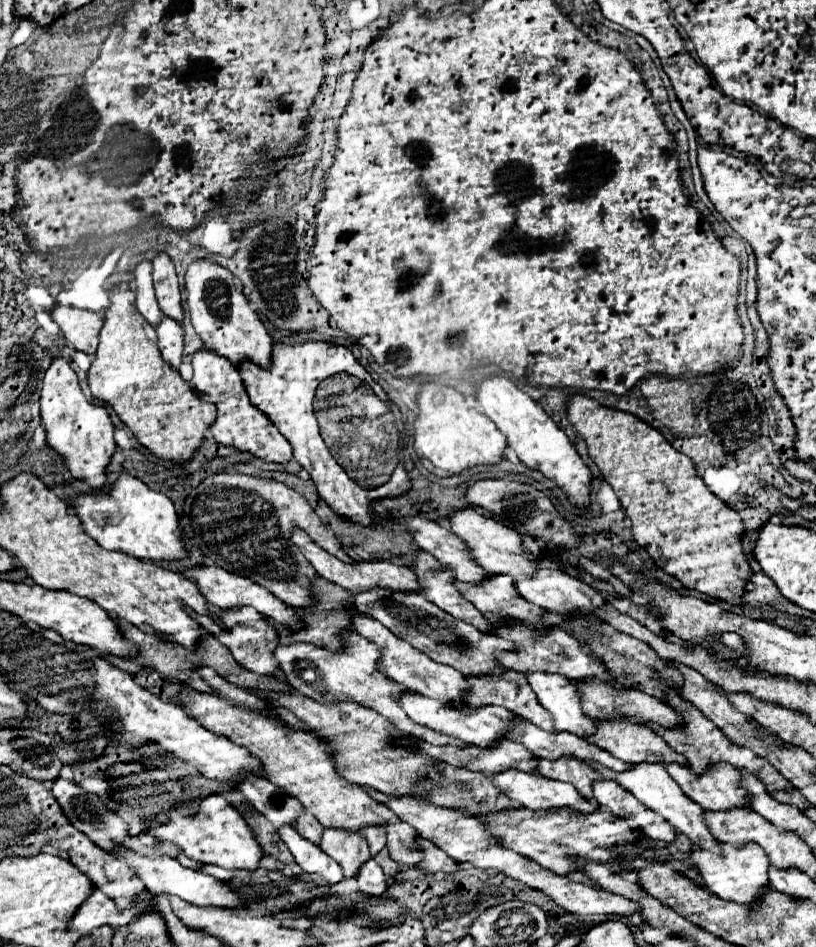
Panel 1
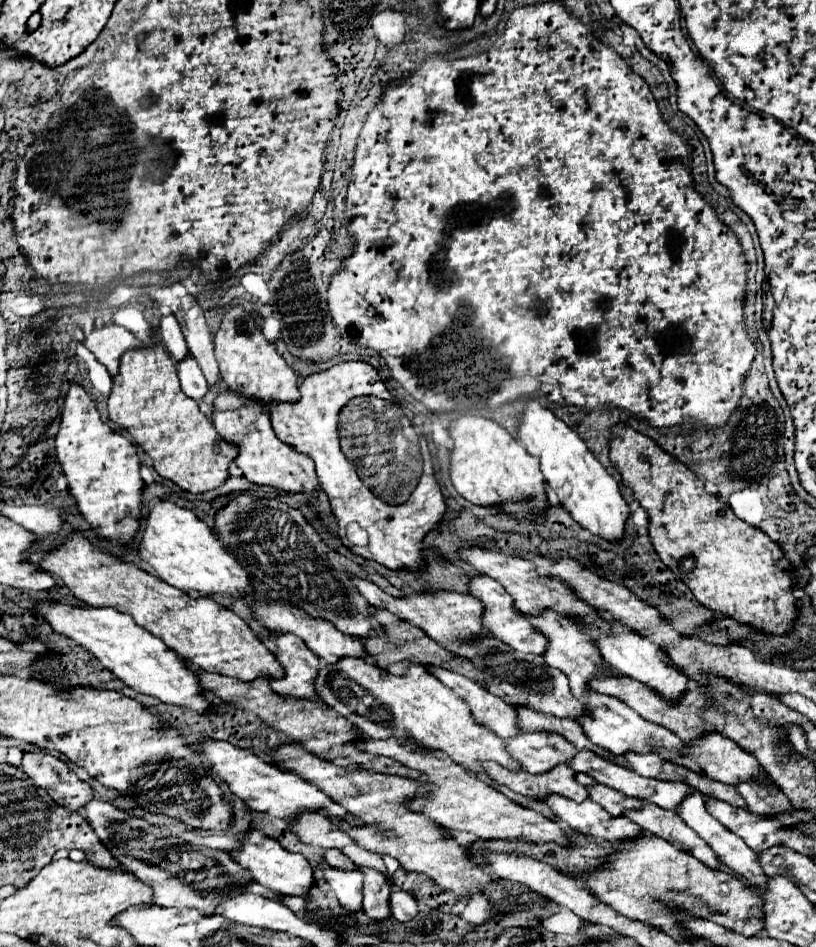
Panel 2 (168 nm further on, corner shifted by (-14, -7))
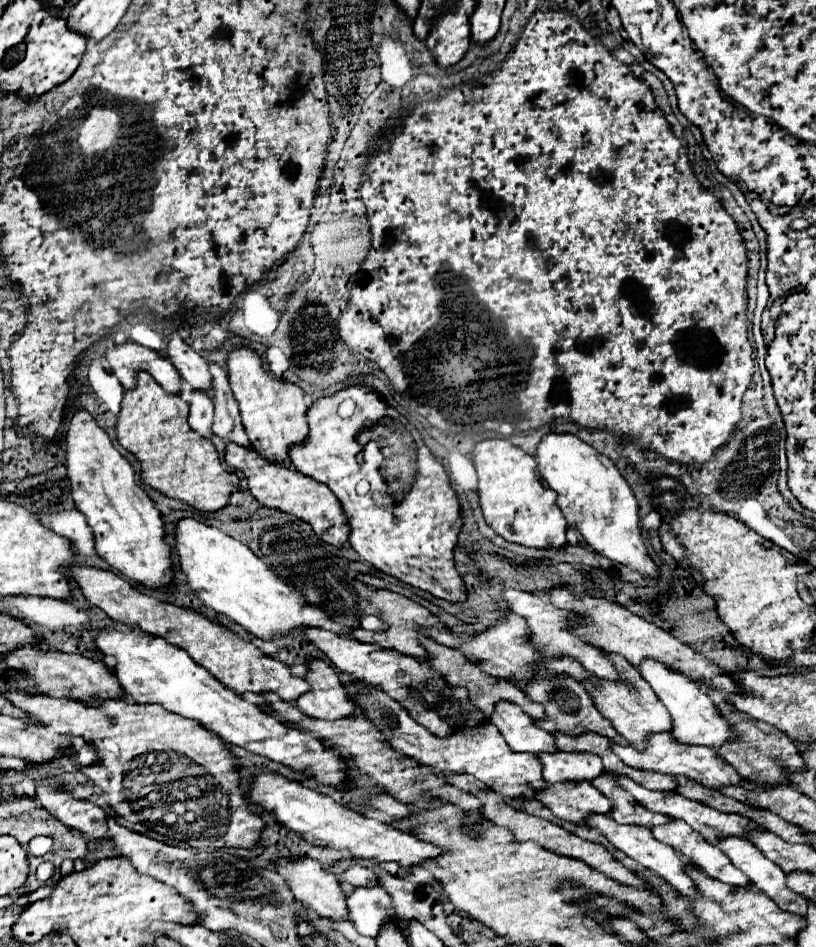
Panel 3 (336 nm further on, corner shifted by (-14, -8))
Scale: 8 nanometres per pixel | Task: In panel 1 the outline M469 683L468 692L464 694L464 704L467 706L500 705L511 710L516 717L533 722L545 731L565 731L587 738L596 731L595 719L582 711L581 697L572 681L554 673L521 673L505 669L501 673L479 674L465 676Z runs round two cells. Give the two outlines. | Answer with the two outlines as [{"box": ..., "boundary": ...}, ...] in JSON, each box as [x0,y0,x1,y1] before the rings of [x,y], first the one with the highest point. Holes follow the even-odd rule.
[{"box":[464,669,555,731],"boundary":[[[505,669],[501,673],[479,674],[465,676],[465,681],[469,683],[468,692],[464,694],[464,704],[467,706],[478,705],[500,705],[511,710],[516,717],[522,717],[525,720],[533,722],[534,725],[545,731],[555,731],[550,713],[540,706],[536,695],[532,691],[530,684],[525,678],[525,673],[516,672],[516,670]]]},{"box":[525,673,596,738],"boundary":[[[525,673],[540,706],[550,713],[555,731],[587,738],[596,731],[595,719],[582,711],[581,697],[572,681],[554,673]]]}]

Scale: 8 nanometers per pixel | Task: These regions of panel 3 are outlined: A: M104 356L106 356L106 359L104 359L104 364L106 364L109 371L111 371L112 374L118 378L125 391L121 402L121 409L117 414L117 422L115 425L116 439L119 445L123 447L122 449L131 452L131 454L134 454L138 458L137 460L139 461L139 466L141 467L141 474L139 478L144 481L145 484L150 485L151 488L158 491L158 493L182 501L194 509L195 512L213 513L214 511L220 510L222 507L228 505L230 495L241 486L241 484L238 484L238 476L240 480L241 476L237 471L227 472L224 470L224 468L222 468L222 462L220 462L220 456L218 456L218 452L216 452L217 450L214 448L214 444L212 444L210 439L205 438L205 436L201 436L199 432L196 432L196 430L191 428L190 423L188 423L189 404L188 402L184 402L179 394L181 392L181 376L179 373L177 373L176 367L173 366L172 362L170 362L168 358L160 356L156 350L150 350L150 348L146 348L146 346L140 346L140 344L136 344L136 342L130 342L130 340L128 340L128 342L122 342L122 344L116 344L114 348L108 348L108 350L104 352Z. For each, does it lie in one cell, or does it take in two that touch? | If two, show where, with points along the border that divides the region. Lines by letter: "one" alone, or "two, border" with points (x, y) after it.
A: two, border (125, 391), (135, 385), (135, 374), (140, 369), (144, 369), (165, 389), (178, 393)

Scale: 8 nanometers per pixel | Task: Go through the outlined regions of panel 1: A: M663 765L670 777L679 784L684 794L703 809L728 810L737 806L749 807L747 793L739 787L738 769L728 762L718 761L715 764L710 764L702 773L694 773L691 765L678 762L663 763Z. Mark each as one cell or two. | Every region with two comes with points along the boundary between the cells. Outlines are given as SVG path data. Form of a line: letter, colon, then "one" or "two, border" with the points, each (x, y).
A: one

